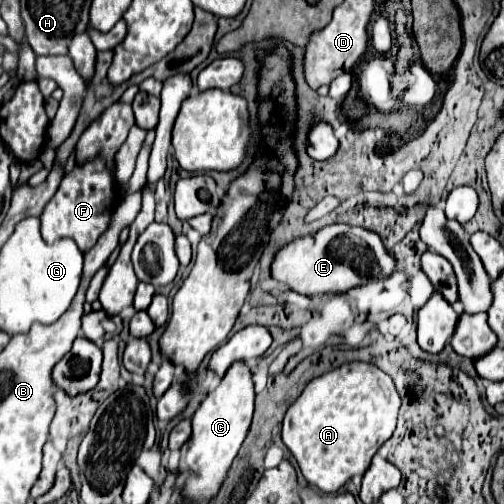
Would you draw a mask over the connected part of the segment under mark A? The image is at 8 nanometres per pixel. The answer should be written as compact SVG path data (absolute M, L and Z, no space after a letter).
M348 362L306 384L302 394L296 398L296 402L288 408L284 416L282 440L292 452L292 456L296 458L308 484L318 486L322 492L328 492L328 494L338 492L352 476L356 474L362 476L368 470L376 450L394 432L398 408L400 408L400 396L396 392L392 378L386 372L382 372L374 364Z

